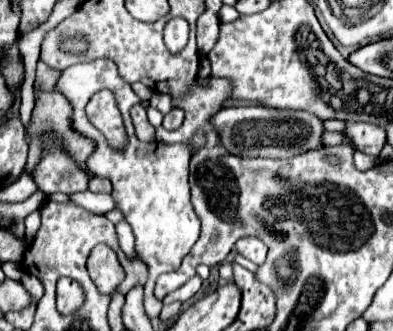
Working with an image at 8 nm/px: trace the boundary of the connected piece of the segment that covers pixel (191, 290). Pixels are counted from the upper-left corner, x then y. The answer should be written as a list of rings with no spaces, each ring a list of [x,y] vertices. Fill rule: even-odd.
[[[195,276],[195,278],[191,278],[189,282],[185,282],[179,290],[171,292],[165,300],[187,300],[187,298],[191,298],[193,294],[197,294],[199,288],[201,288],[201,278]]]

